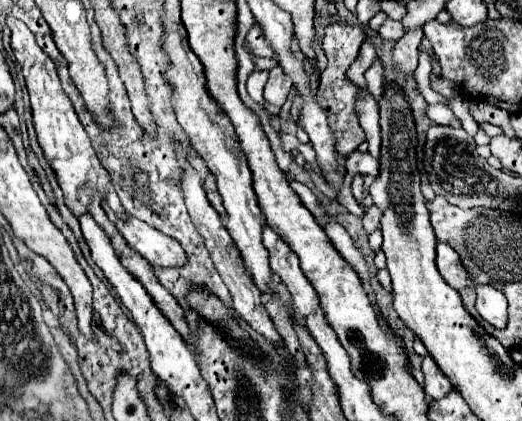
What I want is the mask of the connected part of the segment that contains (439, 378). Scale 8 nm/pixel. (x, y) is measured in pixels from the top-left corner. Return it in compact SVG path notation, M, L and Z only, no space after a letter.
M432 356L424 358L422 372L424 372L424 392L426 392L426 396L444 398L452 390L450 380L444 376L444 372L438 368L438 364L432 360Z

